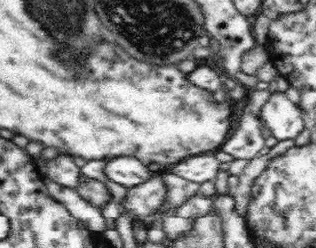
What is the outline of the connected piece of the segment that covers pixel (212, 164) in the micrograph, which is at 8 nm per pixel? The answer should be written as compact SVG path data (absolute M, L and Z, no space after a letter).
M209 152L193 157L189 156L178 164L170 166L167 170L187 180L202 184L206 181L213 181L219 169L219 161L212 152Z

